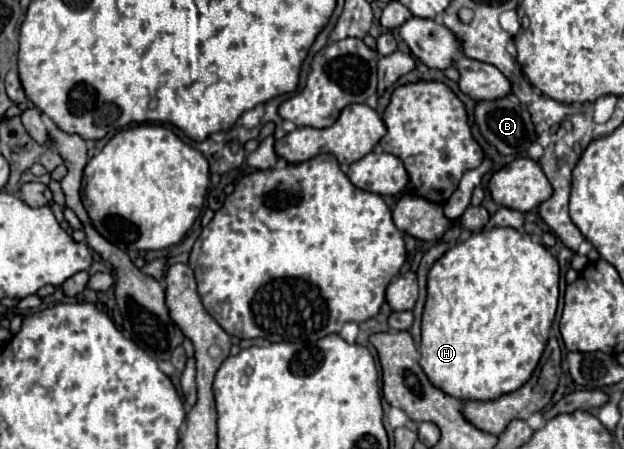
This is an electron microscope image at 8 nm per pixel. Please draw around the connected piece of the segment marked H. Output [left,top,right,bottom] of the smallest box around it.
[419,228,559,400]

